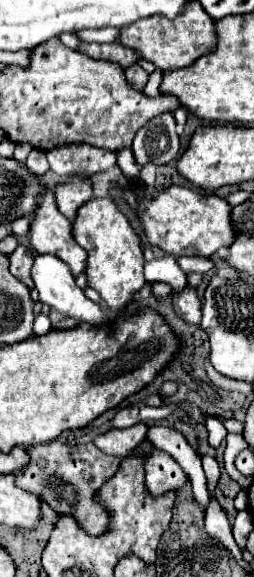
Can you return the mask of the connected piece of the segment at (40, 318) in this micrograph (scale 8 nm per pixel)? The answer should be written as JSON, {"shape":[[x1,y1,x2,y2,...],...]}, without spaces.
{"shape":[[39,313,39,315,35,317,33,333,35,333,35,335,45,335,49,329,51,329,51,321,49,321,49,317,43,315,43,313]]}

